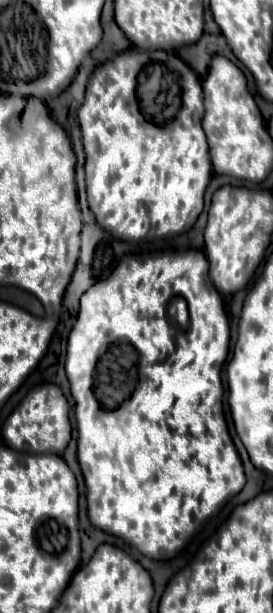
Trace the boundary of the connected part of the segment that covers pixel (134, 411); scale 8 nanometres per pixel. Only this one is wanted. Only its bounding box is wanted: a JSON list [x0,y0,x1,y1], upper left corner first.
[66,250,246,560]

